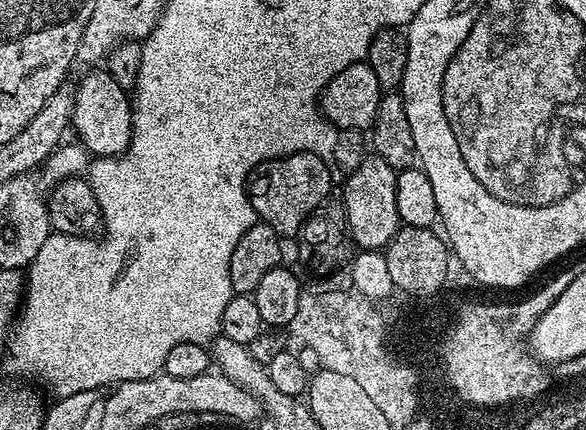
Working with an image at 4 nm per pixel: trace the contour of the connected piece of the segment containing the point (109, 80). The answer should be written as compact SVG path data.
M91 70L88 76L83 76L79 80L79 85L73 88L73 107L71 110L71 124L78 141L87 149L92 157L100 156L122 156L126 152L131 141L131 102L132 97L106 70Z

